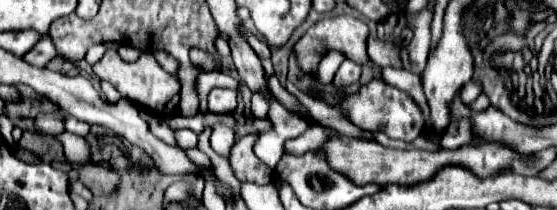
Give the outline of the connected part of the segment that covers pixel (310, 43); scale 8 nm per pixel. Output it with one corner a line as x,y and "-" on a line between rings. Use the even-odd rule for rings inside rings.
333,16
333,18
323,18
319,20
315,26
311,26
298,42
294,45
293,52
297,58
297,66
303,74
313,74
321,62
321,58
331,52
337,50
341,52
345,58
353,60
355,64
363,66
367,64
371,70
381,70
375,66
375,62
369,58
367,54
367,38
369,38
369,28
367,24
363,24
361,20
353,18
353,16

